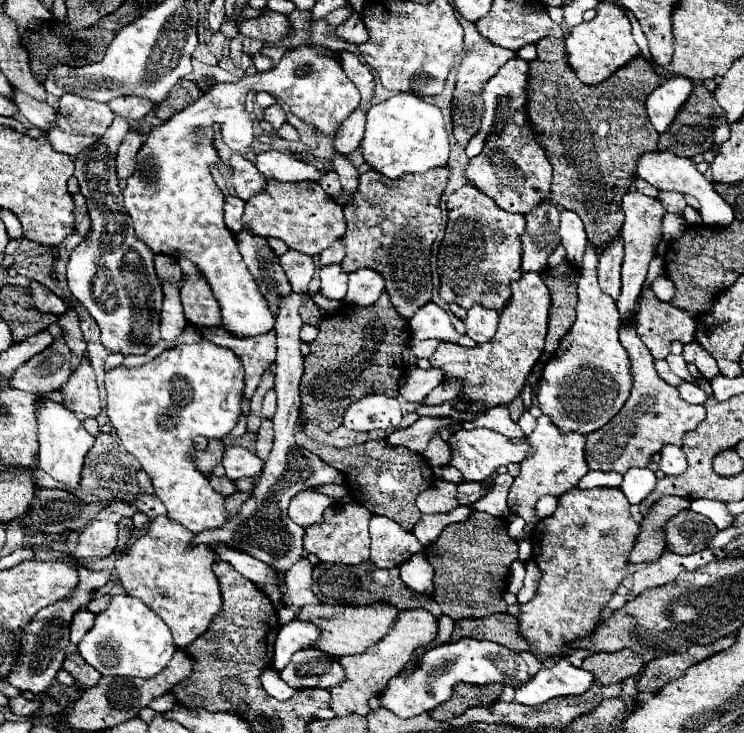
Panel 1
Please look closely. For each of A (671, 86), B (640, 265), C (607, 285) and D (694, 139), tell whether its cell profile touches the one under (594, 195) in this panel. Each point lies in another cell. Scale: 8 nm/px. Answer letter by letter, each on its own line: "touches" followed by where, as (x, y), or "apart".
A: touches (646, 110)
B: touches (623, 211)
C: touches (612, 238)
D: touches (657, 141)

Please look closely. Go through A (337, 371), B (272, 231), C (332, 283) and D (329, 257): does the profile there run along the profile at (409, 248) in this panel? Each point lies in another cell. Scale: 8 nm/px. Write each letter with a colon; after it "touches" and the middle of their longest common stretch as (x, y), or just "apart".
A: touches (394, 307)
B: touches (345, 222)
C: touches (342, 269)
D: touches (344, 250)

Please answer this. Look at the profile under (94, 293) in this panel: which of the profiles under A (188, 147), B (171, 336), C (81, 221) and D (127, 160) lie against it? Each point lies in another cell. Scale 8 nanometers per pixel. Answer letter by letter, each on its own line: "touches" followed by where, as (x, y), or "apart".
A: touches (133, 226)
B: touches (160, 310)
C: touches (87, 212)
D: touches (116, 154)

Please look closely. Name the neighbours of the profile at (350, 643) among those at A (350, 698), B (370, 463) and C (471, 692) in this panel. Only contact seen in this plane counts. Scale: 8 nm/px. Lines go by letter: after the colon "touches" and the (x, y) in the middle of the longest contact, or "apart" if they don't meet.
A: touches (375, 643)
B: apart
C: apart

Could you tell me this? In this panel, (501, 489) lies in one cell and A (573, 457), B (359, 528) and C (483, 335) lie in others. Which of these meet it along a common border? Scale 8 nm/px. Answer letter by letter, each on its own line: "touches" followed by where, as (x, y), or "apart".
A: touches (508, 494)
B: apart
C: apart

